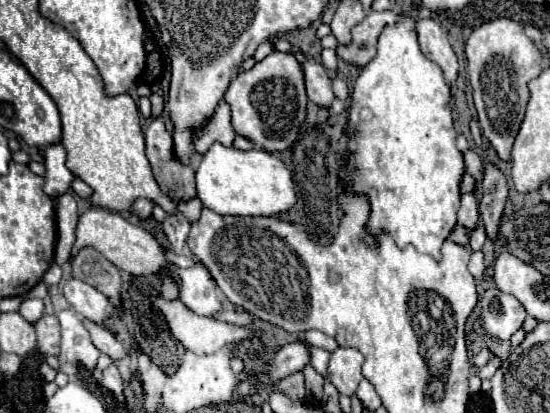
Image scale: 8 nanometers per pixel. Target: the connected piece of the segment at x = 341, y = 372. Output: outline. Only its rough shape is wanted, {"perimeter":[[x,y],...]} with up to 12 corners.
{"perimeter":[[353,347],[331,353],[327,377],[353,395],[365,357]]}

